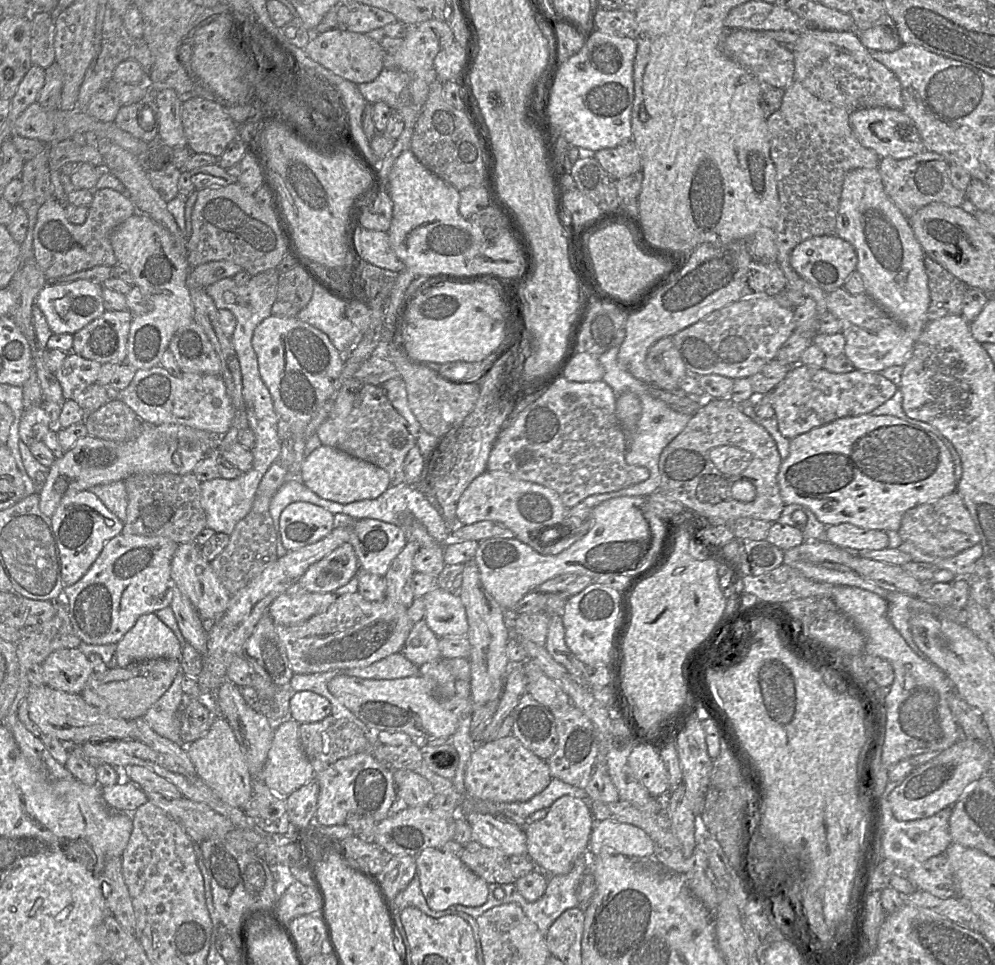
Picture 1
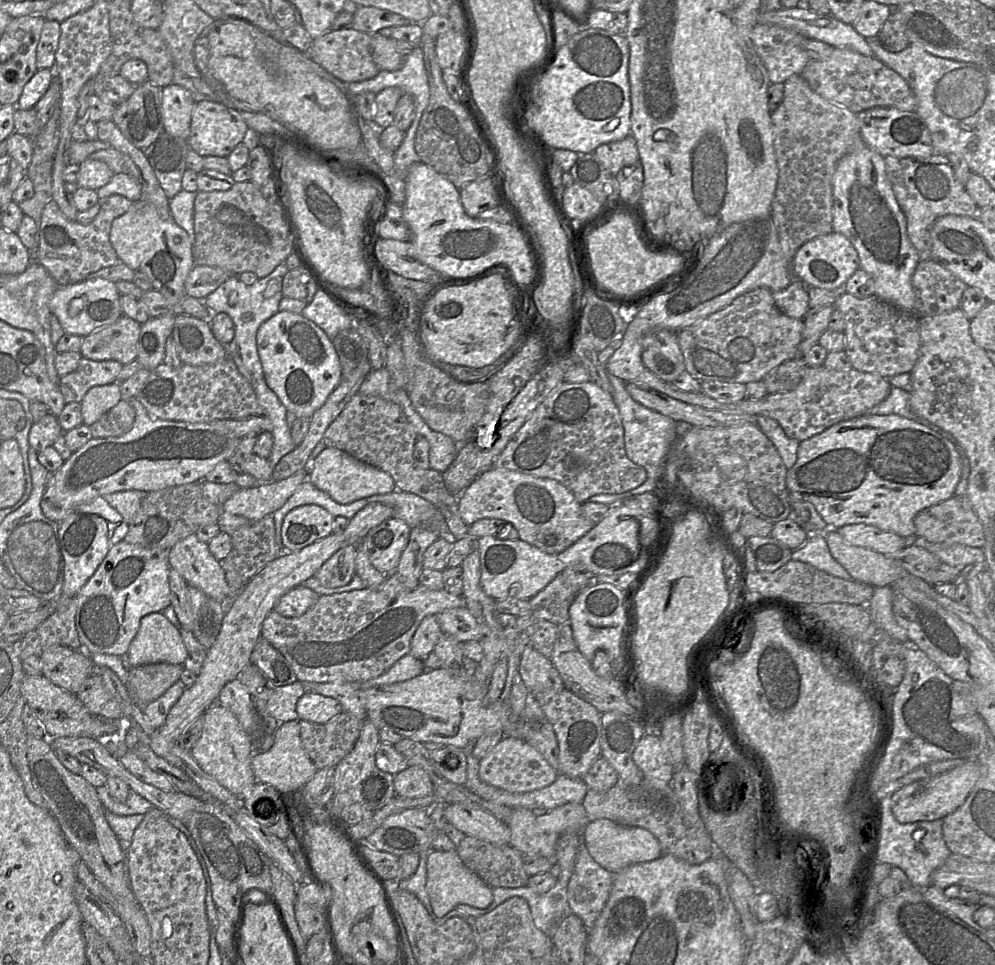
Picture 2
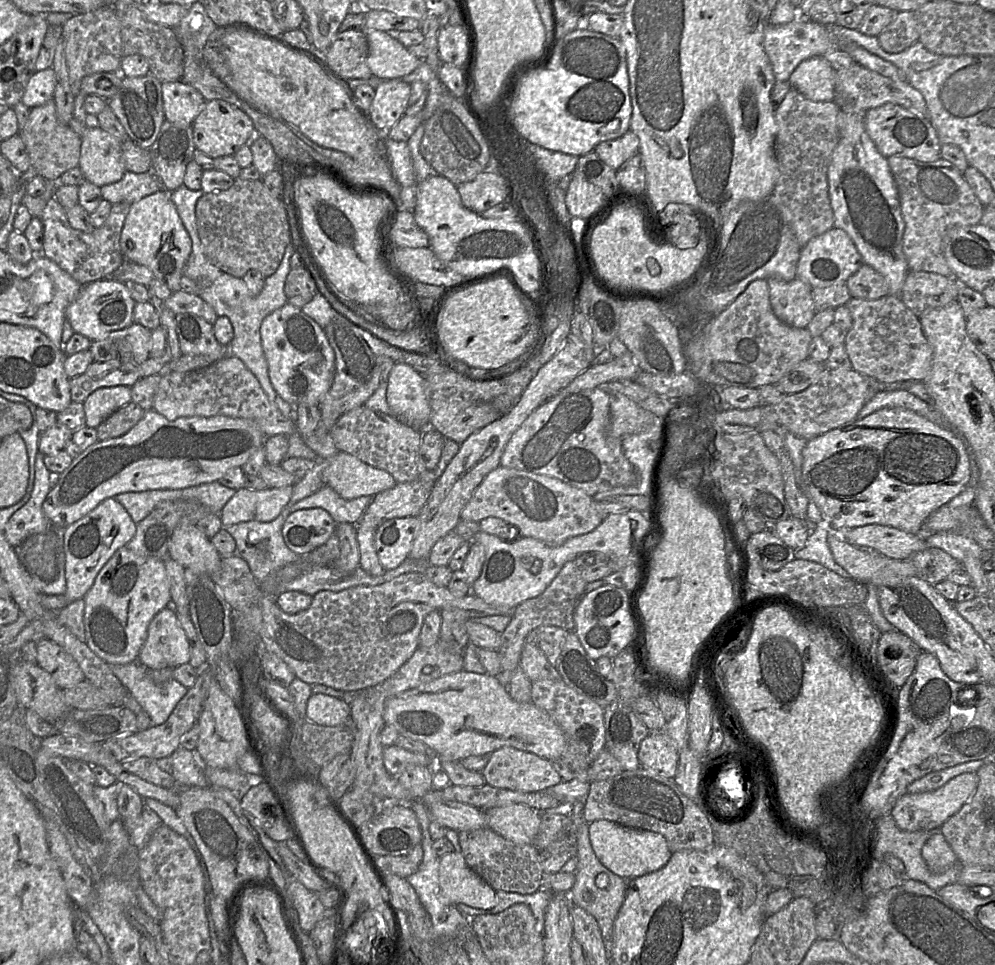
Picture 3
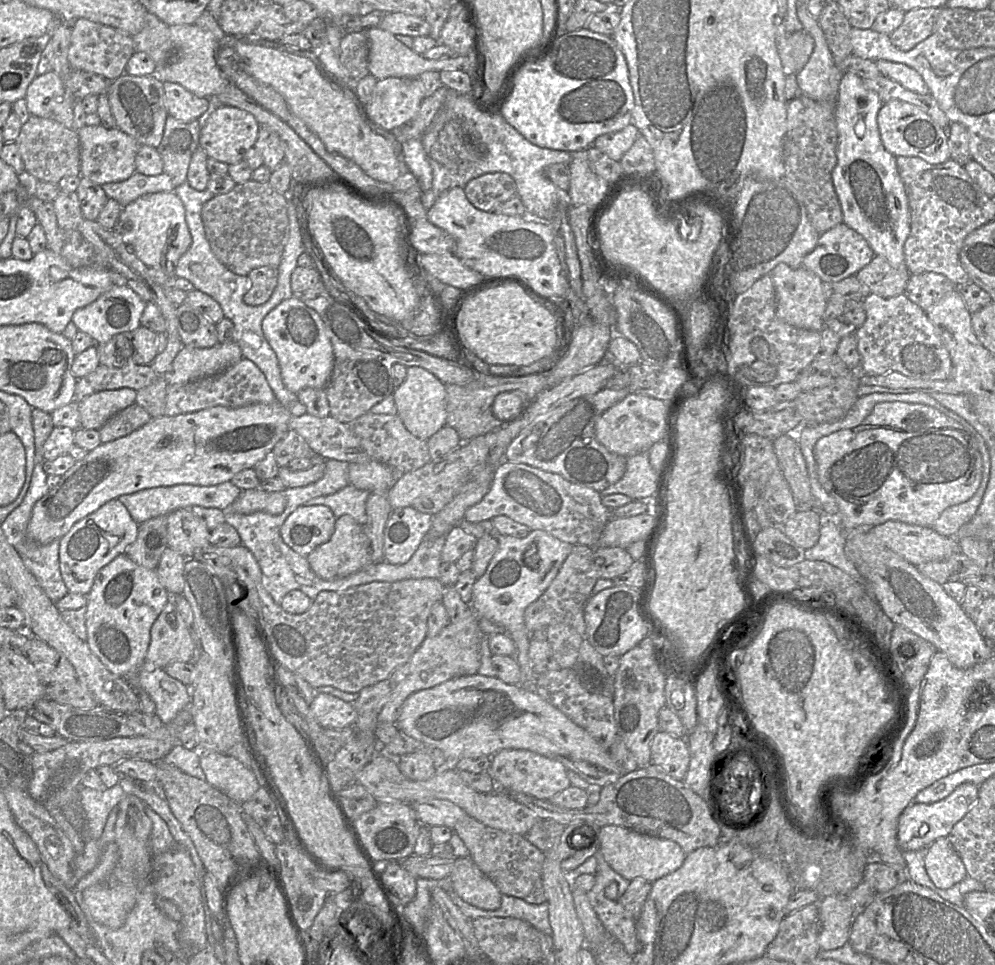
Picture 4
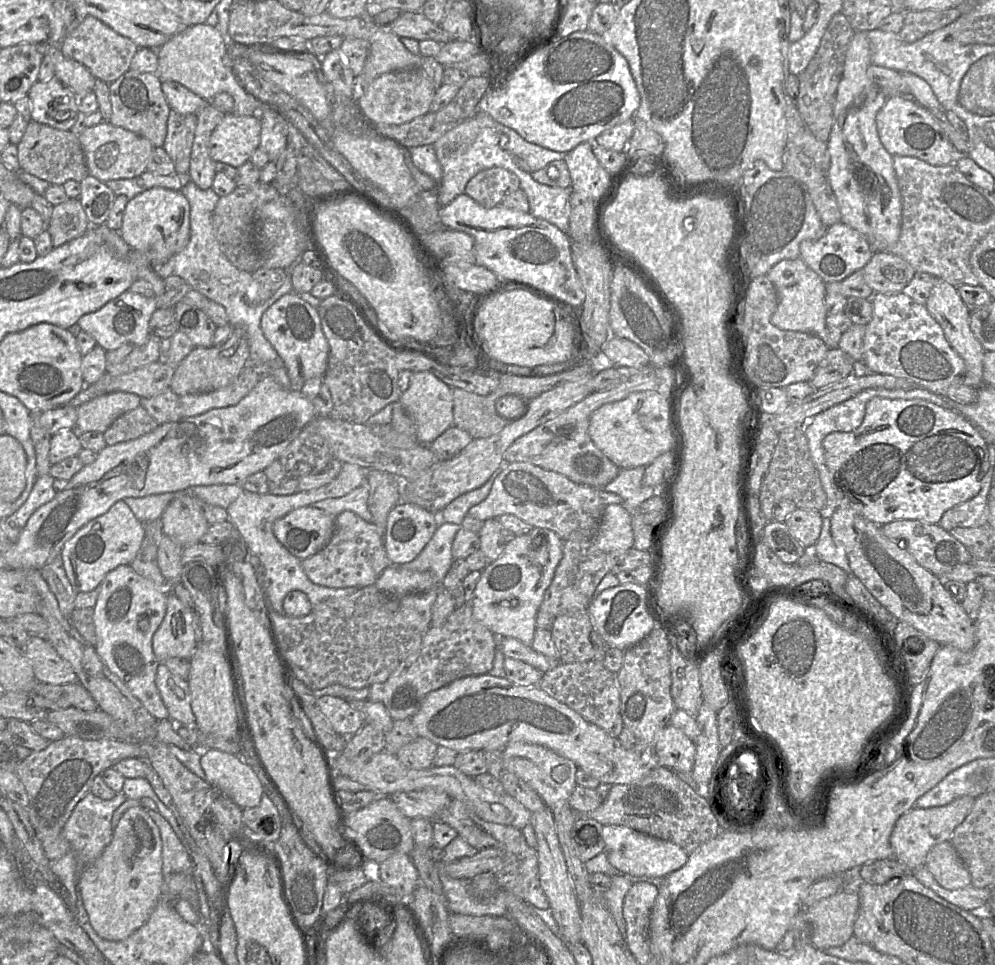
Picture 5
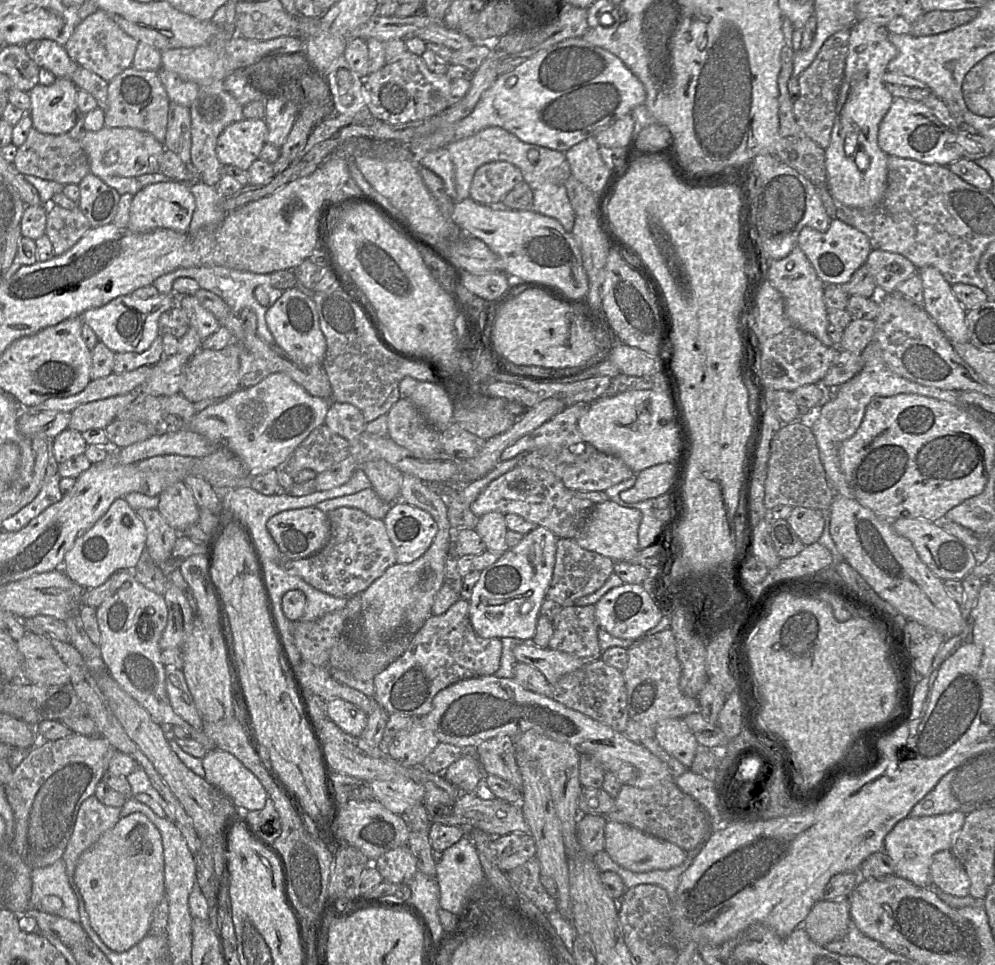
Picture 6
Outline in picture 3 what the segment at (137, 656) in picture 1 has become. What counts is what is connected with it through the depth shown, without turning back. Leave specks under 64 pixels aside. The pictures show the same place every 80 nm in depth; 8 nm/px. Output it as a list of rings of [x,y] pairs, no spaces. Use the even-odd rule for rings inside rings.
[[[165,607],[150,622],[138,662],[149,669],[175,668],[189,663],[190,643],[175,611]]]

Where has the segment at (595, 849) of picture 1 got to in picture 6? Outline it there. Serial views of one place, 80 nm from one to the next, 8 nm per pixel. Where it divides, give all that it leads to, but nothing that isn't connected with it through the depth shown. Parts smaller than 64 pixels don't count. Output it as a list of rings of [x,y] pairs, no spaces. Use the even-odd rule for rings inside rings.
[[[607,821],[605,825],[604,851],[615,863],[636,873],[669,870],[681,865],[686,857],[686,852],[677,845],[614,821]]]

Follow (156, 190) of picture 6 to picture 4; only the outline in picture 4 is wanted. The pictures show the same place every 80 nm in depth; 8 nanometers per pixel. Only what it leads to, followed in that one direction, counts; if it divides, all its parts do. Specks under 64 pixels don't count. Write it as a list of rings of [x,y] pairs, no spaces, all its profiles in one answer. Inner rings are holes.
[[[156,192],[139,197],[125,206],[115,226],[122,240],[145,265],[174,276],[179,258],[188,250],[192,237],[185,219],[185,208],[174,192]]]

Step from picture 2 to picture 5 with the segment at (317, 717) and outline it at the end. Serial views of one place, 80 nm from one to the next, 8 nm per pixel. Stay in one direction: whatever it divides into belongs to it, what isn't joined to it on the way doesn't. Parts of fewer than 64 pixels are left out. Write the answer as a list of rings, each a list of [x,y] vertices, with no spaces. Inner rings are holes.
[[[322,695],[315,705],[338,734],[352,736],[364,725],[363,714],[344,698]]]

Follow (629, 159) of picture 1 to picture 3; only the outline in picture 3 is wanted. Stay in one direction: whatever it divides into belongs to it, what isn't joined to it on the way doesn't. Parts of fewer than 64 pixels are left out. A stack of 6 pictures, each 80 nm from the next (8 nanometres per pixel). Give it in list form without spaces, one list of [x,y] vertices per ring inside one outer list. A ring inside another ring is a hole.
[[[628,130],[621,137],[598,143],[594,149],[602,161],[614,170],[618,170],[623,162],[638,153],[639,138]]]

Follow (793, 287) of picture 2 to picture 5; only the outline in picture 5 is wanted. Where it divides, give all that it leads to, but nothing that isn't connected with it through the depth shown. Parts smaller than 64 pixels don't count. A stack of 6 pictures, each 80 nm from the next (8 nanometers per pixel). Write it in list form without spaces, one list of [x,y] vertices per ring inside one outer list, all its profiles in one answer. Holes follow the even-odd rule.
[[[800,258],[784,259],[775,264],[767,273],[778,295],[778,306],[772,316],[772,323],[782,329],[818,336],[829,348],[826,334],[826,284]]]

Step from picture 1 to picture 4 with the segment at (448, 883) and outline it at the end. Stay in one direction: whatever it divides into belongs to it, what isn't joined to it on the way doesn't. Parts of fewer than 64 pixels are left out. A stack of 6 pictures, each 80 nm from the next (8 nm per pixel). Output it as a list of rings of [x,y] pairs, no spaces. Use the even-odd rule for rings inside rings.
[[[470,856],[455,859],[450,880],[456,894],[468,904],[488,911],[500,907],[502,894]]]

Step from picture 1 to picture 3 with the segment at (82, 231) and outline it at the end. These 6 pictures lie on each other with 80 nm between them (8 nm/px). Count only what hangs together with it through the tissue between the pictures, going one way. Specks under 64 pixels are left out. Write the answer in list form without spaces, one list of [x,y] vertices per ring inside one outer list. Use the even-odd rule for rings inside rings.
[[[50,199],[40,219],[44,229],[42,255],[55,262],[81,285],[110,278],[124,260],[120,249],[120,236],[130,205],[127,202],[112,204],[104,224],[91,233],[84,233],[74,229],[68,222],[65,209],[56,199]]]

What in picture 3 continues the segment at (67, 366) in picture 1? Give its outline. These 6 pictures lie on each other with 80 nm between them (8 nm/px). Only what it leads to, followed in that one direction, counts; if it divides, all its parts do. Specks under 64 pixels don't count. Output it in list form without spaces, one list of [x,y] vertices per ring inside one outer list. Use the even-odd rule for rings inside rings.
[[[118,360],[93,361],[84,373],[69,379],[71,400],[82,403],[98,388],[117,385],[131,387],[140,378],[137,364]]]

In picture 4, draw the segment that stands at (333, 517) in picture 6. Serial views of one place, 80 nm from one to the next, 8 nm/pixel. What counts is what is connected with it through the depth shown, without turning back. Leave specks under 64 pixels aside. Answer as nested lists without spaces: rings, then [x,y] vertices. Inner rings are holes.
[[[342,515],[336,519],[331,538],[316,547],[307,560],[314,573],[325,580],[336,580],[355,573],[372,563],[370,559],[370,541],[360,525],[350,515]]]

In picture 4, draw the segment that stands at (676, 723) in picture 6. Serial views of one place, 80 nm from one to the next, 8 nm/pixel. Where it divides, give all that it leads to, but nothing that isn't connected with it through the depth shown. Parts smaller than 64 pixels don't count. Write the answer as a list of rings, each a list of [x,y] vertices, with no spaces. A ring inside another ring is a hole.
[[[659,731],[651,744],[651,764],[663,770],[675,780],[684,780],[690,763],[685,738],[674,737]]]

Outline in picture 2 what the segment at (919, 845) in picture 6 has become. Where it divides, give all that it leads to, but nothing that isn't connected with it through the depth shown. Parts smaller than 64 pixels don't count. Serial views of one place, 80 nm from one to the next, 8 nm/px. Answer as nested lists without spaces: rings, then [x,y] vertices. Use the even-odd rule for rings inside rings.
[[[968,760],[968,762],[942,775],[925,778],[905,785],[891,796],[893,815],[898,822],[903,824],[944,819],[965,802],[979,779],[979,763],[976,760]]]

